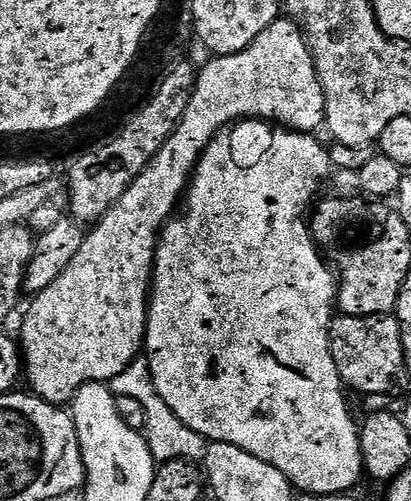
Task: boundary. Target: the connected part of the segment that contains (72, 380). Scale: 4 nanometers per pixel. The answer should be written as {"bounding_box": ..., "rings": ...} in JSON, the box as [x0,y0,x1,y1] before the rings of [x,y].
{"bounding_box":[19,17,325,407],"rings":[[[288,17],[278,18],[243,52],[213,56],[208,60],[205,67],[200,67],[187,112],[183,112],[183,120],[179,120],[175,132],[150,160],[148,168],[129,185],[127,192],[123,192],[121,199],[86,233],[83,248],[75,252],[75,260],[67,264],[67,272],[30,301],[33,303],[21,322],[19,337],[23,374],[26,379],[29,377],[28,389],[52,406],[64,407],[72,403],[79,390],[92,382],[108,384],[142,353],[157,239],[165,223],[174,217],[197,169],[197,161],[209,143],[222,130],[242,120],[260,120],[296,130],[299,134],[313,134],[325,126],[325,97],[313,57],[300,26]]]}

